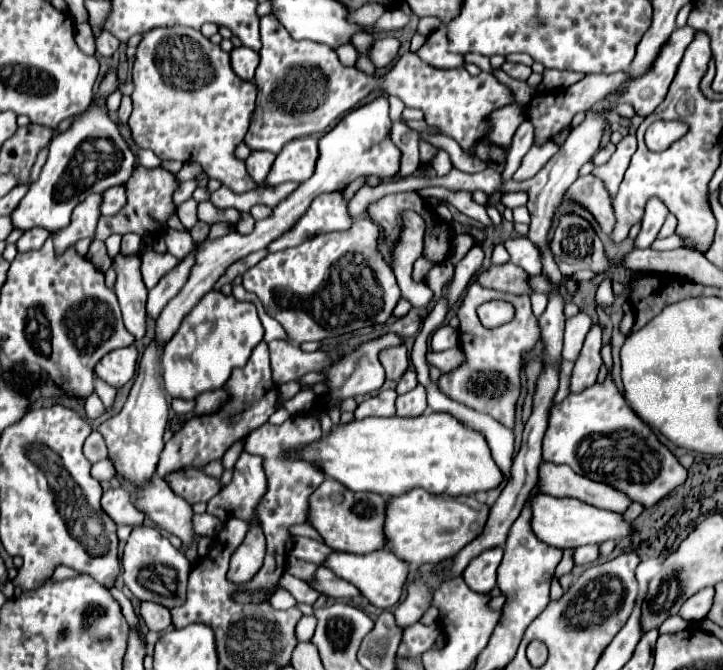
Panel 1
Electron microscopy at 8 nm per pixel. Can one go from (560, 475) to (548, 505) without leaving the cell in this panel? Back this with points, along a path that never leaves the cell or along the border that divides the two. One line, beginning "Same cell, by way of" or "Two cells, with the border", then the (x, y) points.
Two cells, with the border (536, 490), (543, 492), (543, 494), (561, 498), (575, 497), (581, 500), (581, 502), (595, 506), (595, 508), (622, 515)

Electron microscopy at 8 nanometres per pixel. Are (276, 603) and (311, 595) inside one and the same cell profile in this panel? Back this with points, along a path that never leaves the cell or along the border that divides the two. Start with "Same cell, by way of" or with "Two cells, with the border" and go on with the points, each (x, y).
Two cells, with the border (277, 588), (285, 589), (287, 590), (287, 592), (290, 592), (293, 595), (293, 598), (295, 598), (295, 600), (297, 600), (298, 603)

